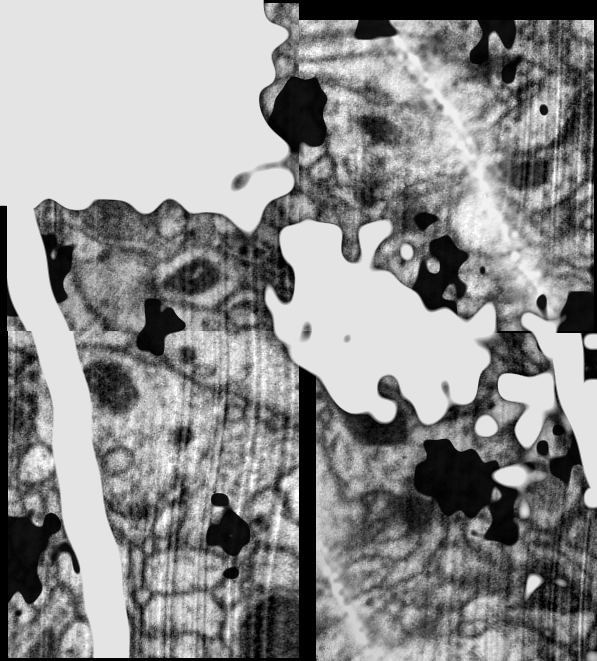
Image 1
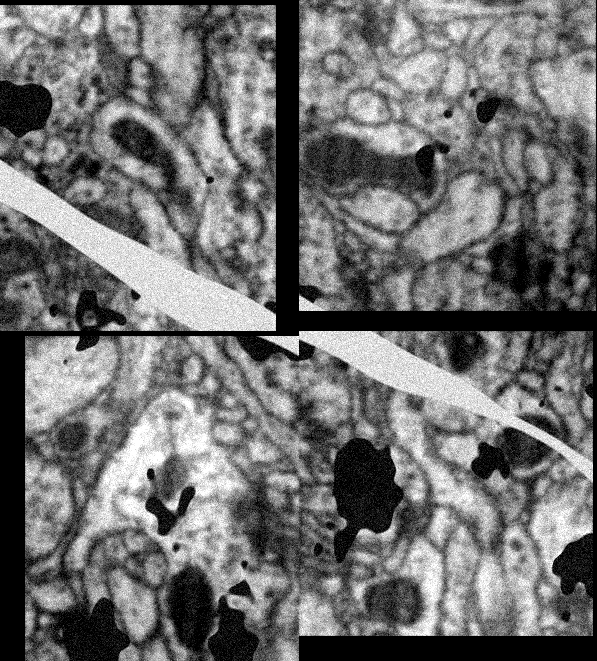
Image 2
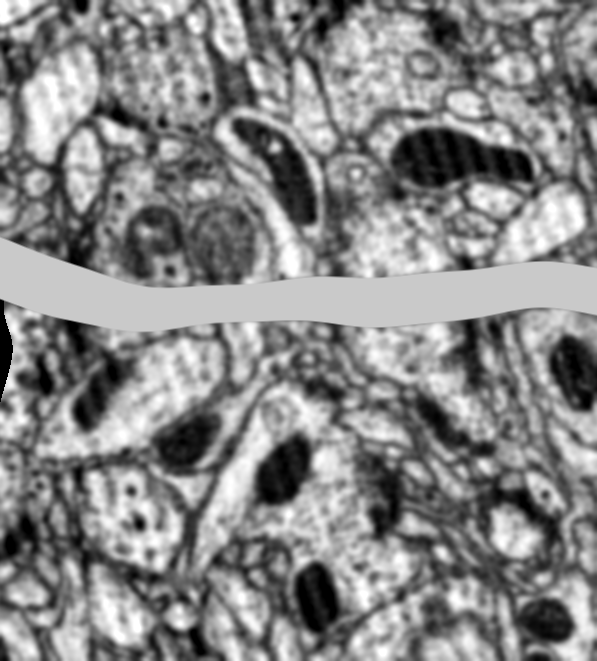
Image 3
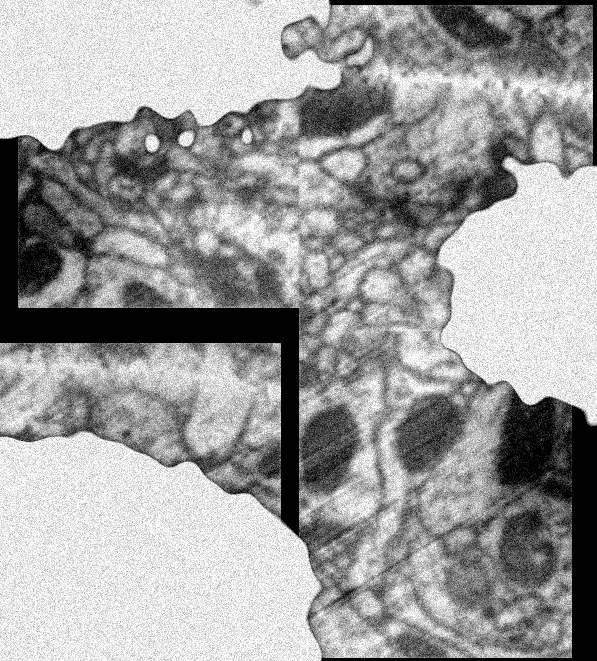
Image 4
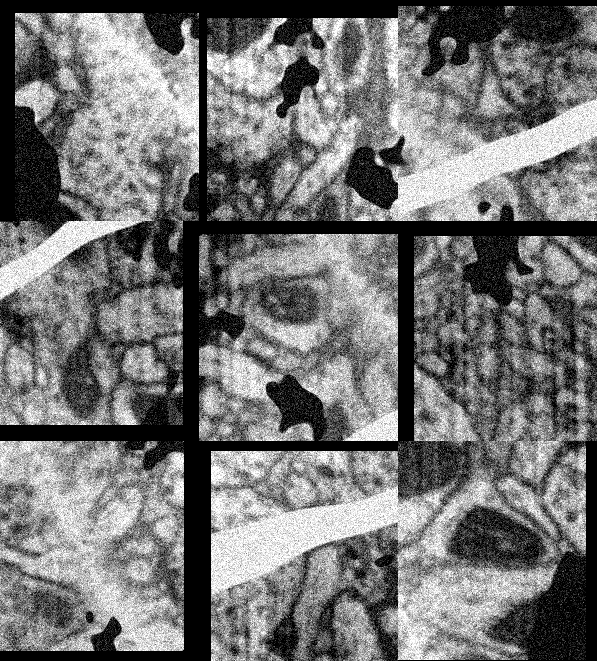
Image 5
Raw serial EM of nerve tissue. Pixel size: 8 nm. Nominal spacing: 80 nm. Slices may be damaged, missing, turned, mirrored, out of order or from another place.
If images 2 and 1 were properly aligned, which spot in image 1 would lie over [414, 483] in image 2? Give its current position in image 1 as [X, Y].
[305, 46]

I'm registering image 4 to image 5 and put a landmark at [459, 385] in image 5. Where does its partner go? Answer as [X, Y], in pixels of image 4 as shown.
[373, 316]

